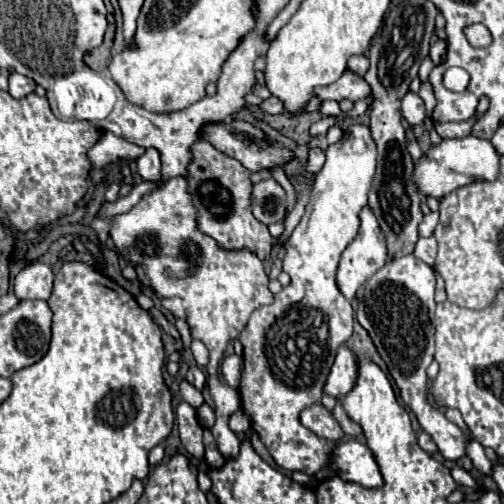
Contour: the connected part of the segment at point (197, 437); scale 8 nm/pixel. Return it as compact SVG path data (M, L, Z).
M182 402L176 408L176 420L178 420L178 432L180 432L180 440L186 448L186 452L196 458L196 460L204 460L204 442L202 442L202 426L198 424L196 418L196 410Z

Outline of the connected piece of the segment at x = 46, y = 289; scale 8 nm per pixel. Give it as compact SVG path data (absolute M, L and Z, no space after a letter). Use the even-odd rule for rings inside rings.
M32 262L14 278L14 294L18 300L48 300L52 294L52 270L48 264Z

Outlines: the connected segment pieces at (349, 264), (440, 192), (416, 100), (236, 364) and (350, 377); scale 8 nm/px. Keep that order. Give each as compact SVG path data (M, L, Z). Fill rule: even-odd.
M364 206L360 212L360 230L358 236L346 246L340 258L336 284L340 292L352 300L360 286L386 264L386 242L378 226L378 220L370 206Z
M466 136L466 138L448 138L442 140L438 146L432 146L414 166L414 182L418 182L418 190L422 196L442 198L456 188L472 184L476 180L492 182L496 180L500 170L500 154L492 146L490 140Z
M408 92L408 94L402 98L402 116L404 116L412 126L424 122L424 116L426 116L426 112L424 112L424 102L422 102L422 98L420 98L418 94Z
M232 354L228 358L222 360L220 364L220 372L222 372L222 378L226 380L228 386L232 388L238 388L238 382L240 382L240 368L242 368L242 358Z
M340 346L336 362L330 370L330 376L326 380L324 392L334 398L344 398L358 380L358 360L356 354L348 346Z

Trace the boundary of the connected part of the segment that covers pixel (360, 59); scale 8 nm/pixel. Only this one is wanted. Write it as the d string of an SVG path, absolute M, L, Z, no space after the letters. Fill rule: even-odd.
M362 54L360 56L352 56L348 60L348 70L354 72L354 74L358 74L358 76L364 76L366 70L368 70L368 58L362 56Z

